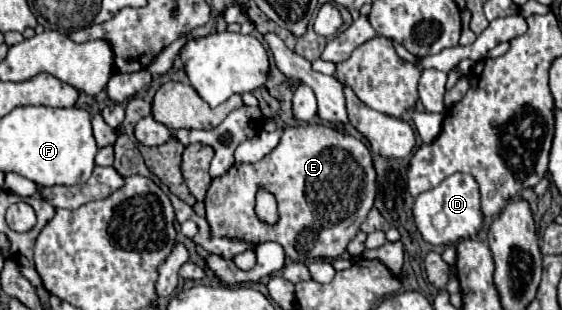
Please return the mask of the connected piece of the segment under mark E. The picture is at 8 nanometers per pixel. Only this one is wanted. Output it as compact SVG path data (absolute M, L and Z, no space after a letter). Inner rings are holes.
M302 125L302 127L286 127L280 143L274 151L262 157L256 163L234 163L226 175L216 177L210 183L206 193L206 221L210 225L210 233L214 237L242 239L248 243L266 243L274 241L284 247L284 253L292 261L306 259L336 259L346 251L348 241L358 233L362 221L374 205L376 197L376 171L372 165L370 149L350 135L344 135L326 125ZM264 189L276 197L278 203L278 223L268 225L260 221L254 213L256 193Z

